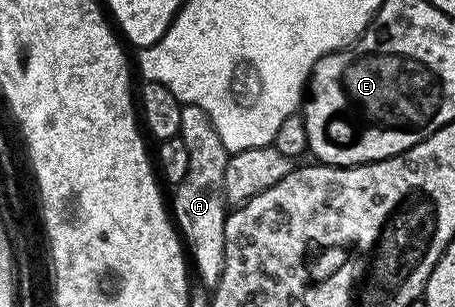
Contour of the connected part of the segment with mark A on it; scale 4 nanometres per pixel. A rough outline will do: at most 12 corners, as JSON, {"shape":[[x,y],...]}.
{"shape":[[200,106],[177,136],[188,174],[172,219],[207,286],[224,264],[227,151]]}

